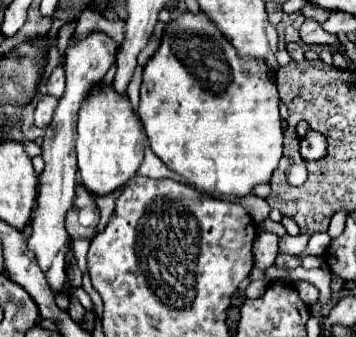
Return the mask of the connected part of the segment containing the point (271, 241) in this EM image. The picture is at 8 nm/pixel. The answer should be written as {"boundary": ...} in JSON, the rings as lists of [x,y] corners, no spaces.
{"boundary":[[[260,231],[254,239],[254,265],[258,269],[268,269],[274,265],[274,259],[278,255],[278,235]]]}

